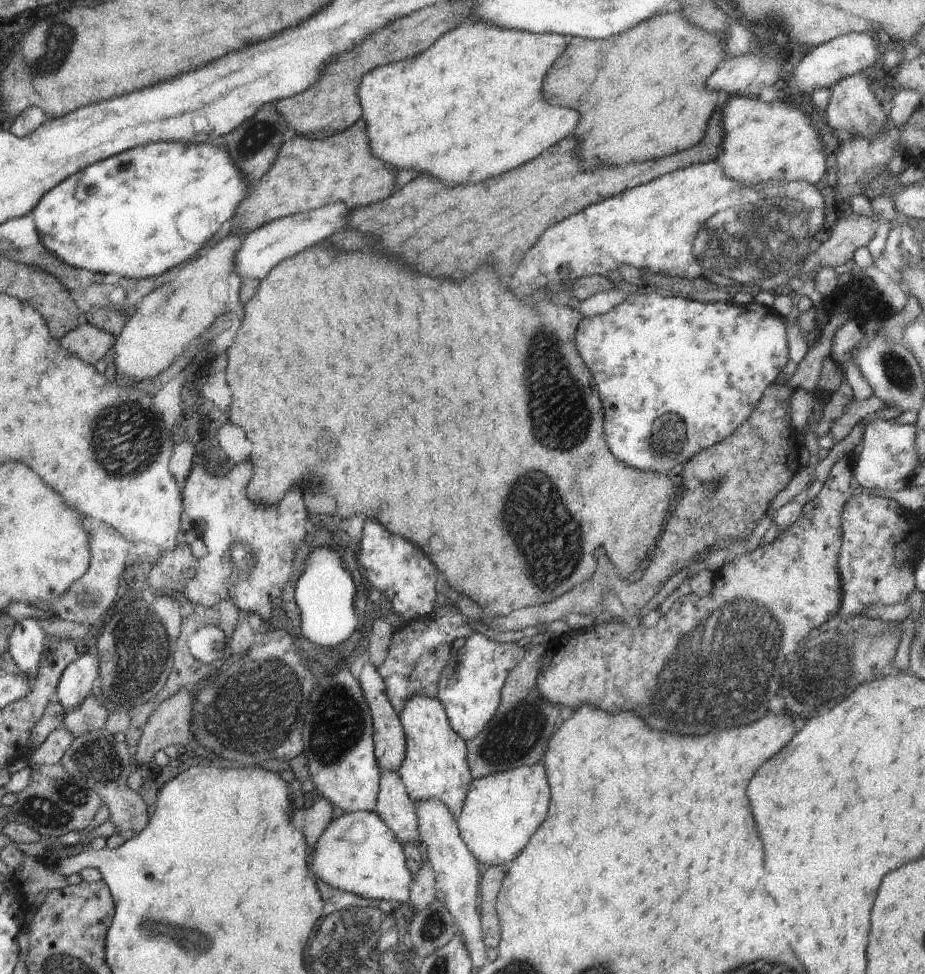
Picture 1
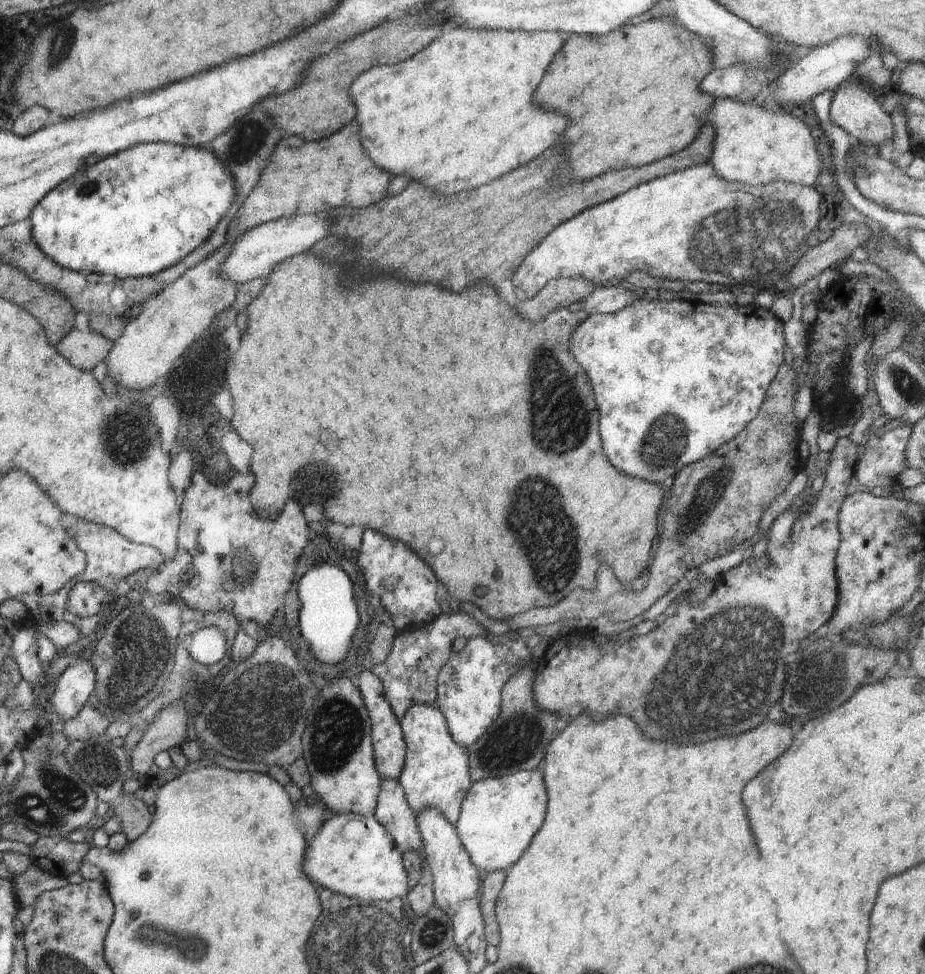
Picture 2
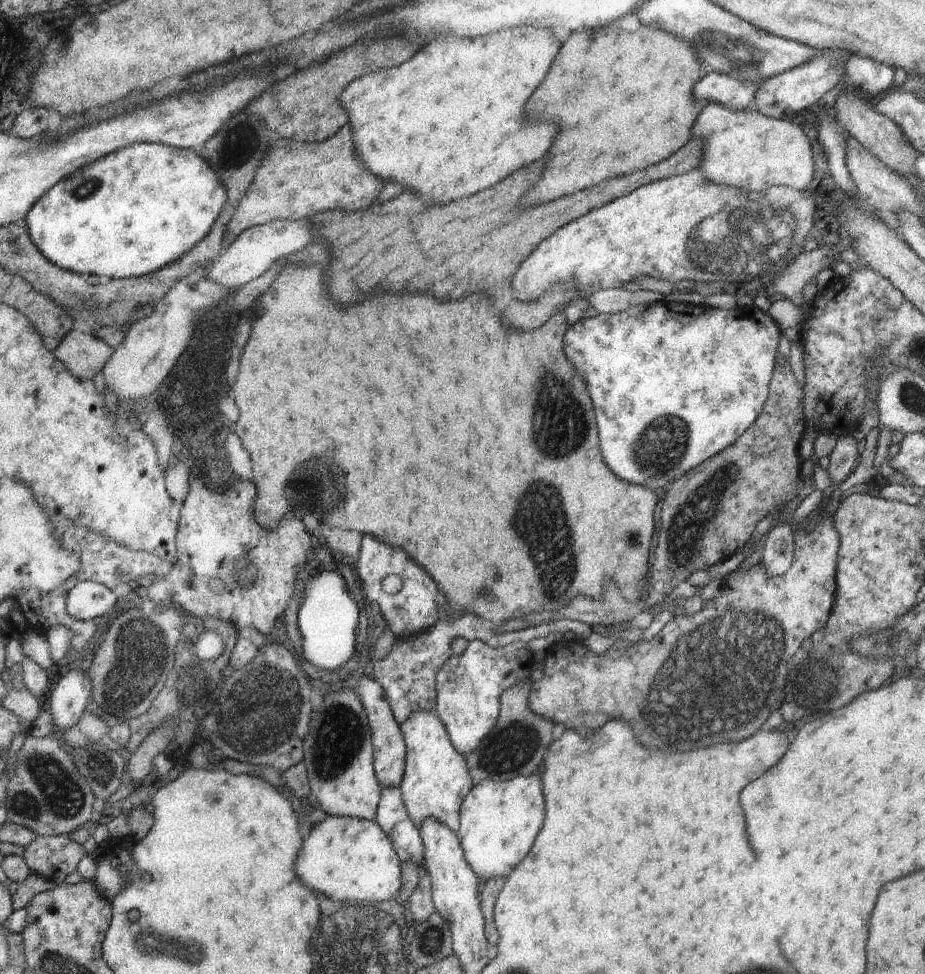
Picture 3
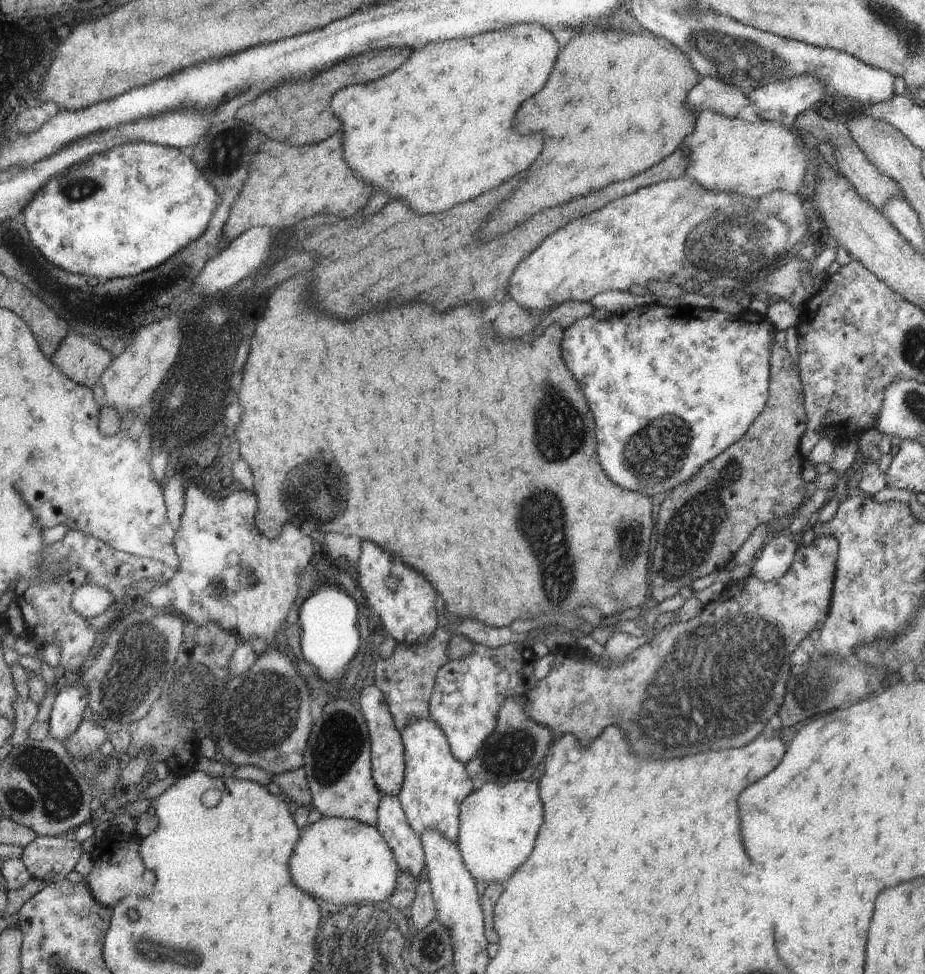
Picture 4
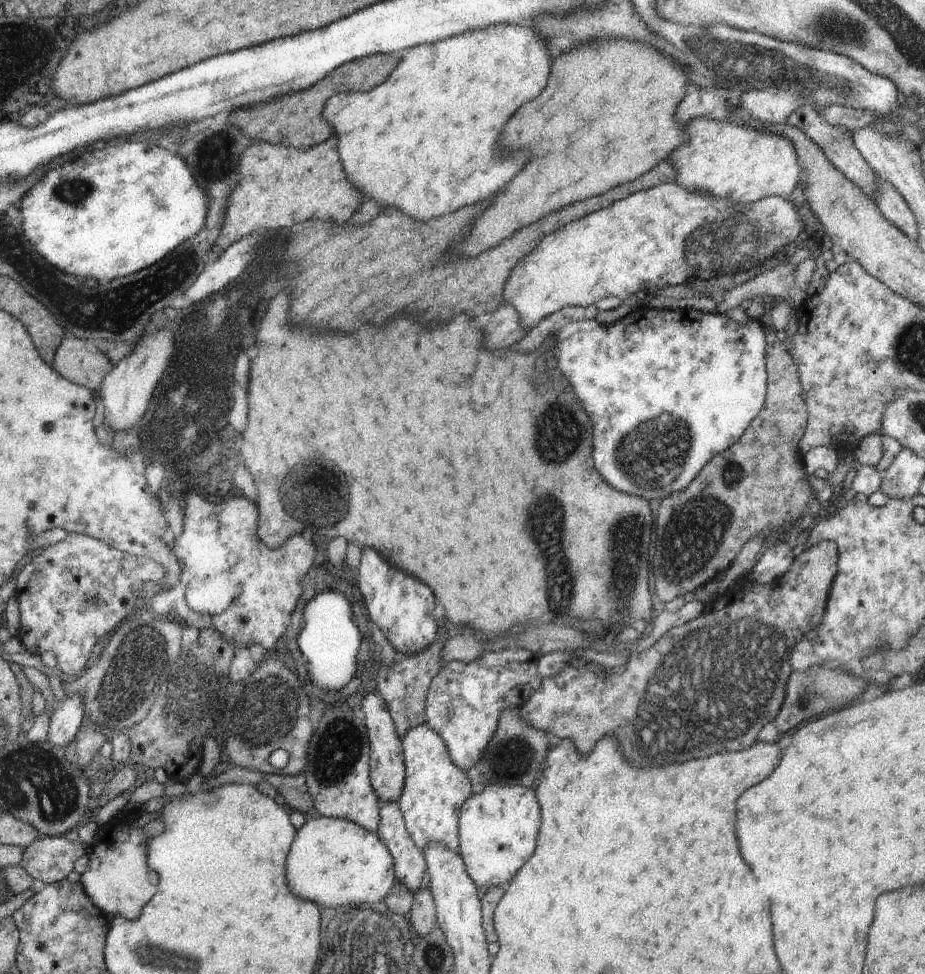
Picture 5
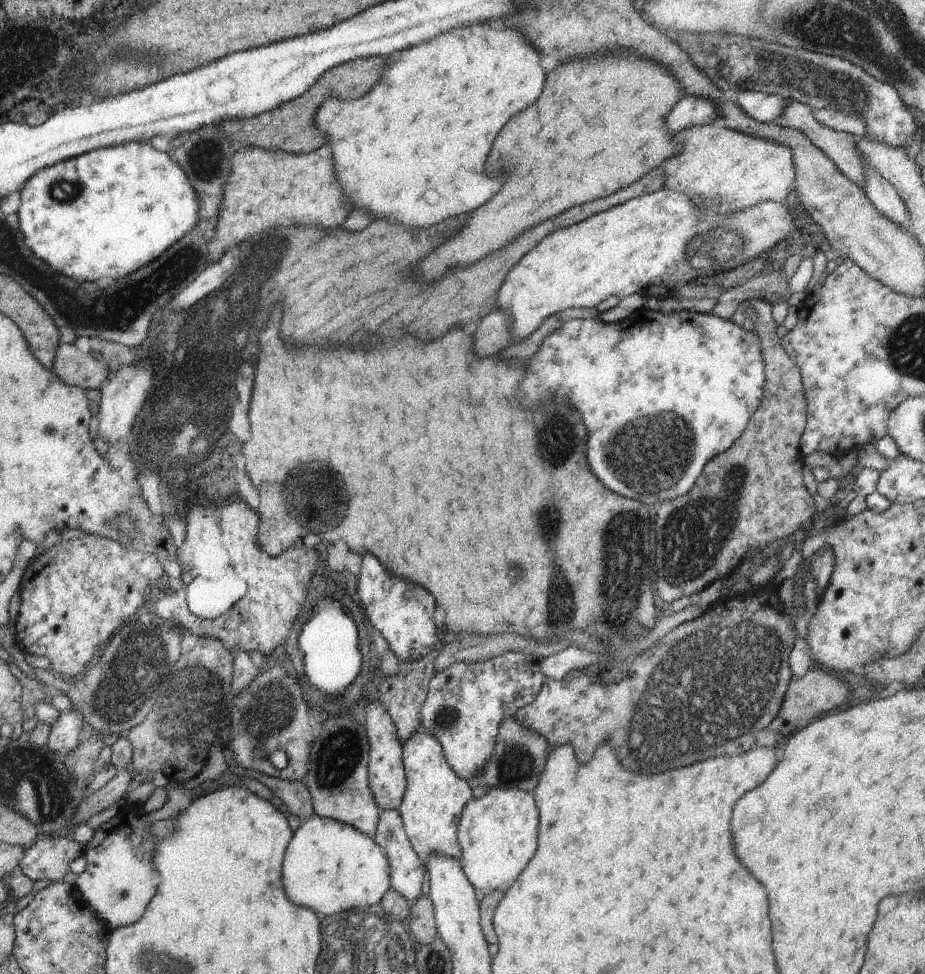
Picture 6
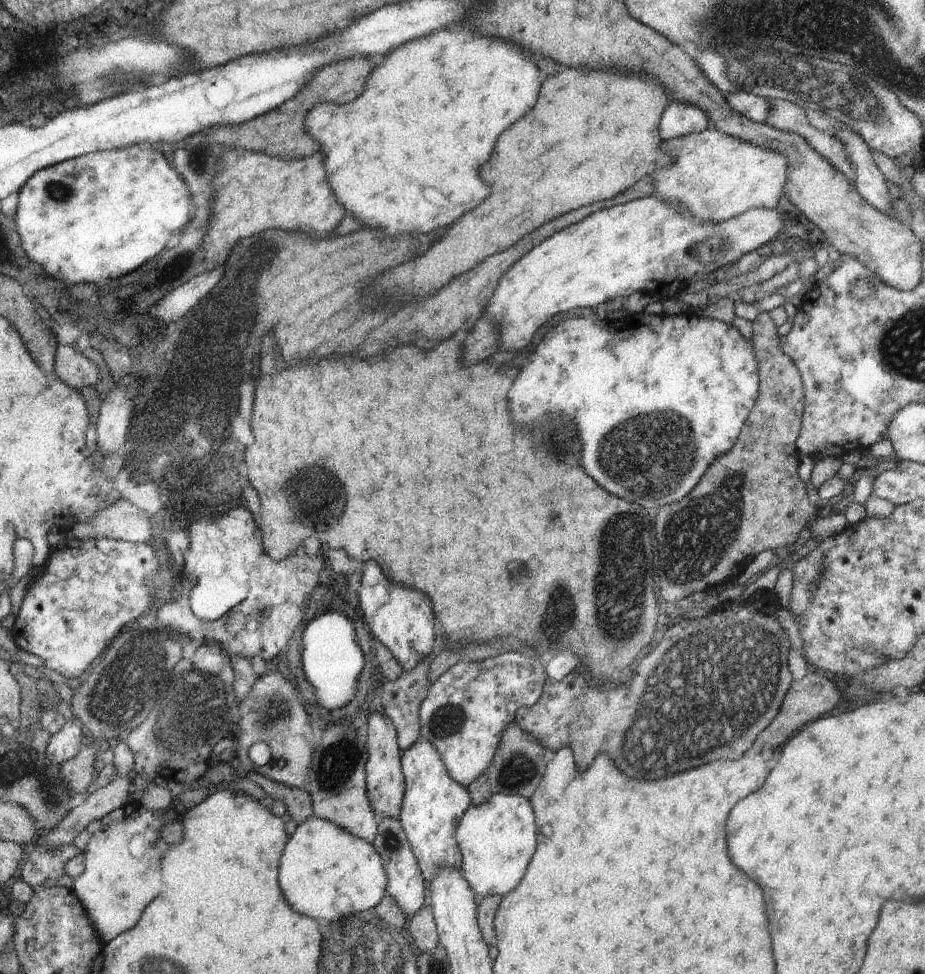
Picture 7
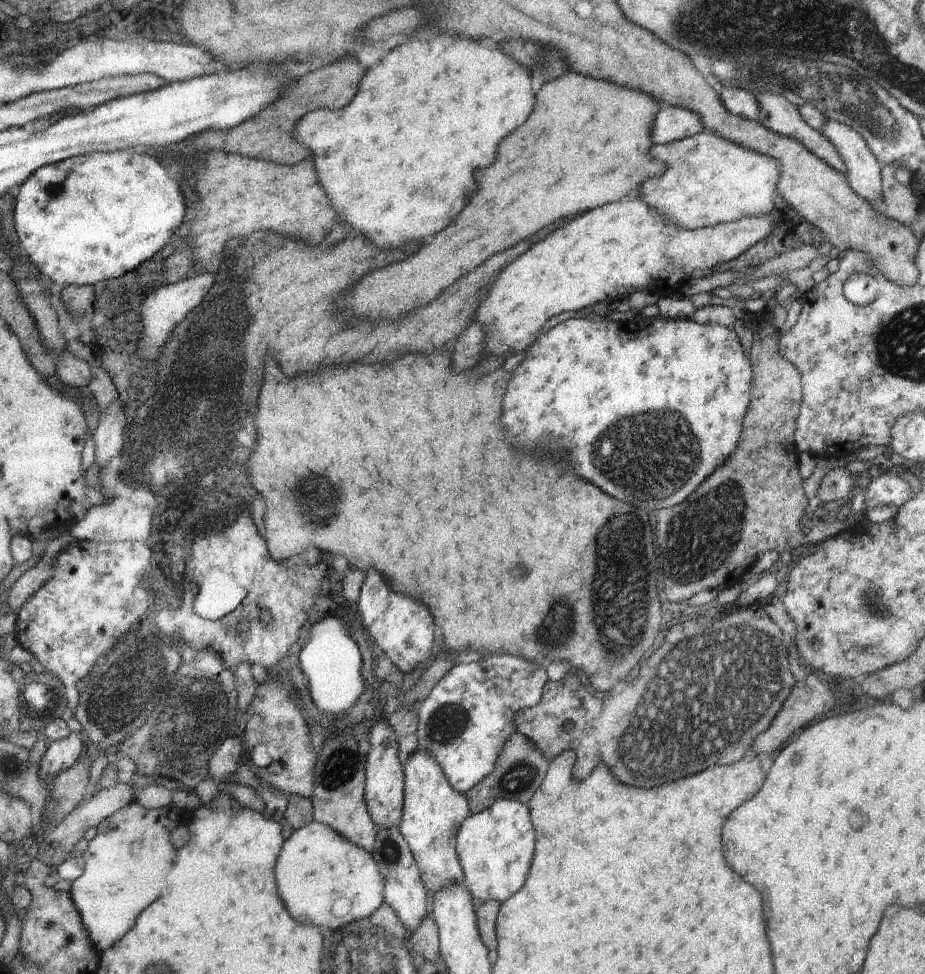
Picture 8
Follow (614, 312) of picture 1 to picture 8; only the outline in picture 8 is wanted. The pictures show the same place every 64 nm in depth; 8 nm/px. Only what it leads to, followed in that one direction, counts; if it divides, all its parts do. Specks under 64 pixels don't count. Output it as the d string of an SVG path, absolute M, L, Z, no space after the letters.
M658 316L643 317L640 322L630 322L630 330L628 330L628 322L608 322L608 320L594 322L594 319L589 318L571 319L538 336L538 340L526 350L526 358L514 370L508 392L504 396L504 424L506 424L508 440L512 444L520 444L530 450L534 446L550 446L552 450L556 448L570 450L572 460L578 464L578 470L574 470L578 476L584 476L588 482L596 484L606 494L618 500L630 502L632 506L638 506L644 510L658 510L658 508L668 508L684 502L698 488L698 484L710 472L714 472L714 468L720 462L724 462L731 456L741 436L743 419L746 417L753 389L751 361L744 354L744 348L736 332L723 325L699 324L686 318L668 319Z

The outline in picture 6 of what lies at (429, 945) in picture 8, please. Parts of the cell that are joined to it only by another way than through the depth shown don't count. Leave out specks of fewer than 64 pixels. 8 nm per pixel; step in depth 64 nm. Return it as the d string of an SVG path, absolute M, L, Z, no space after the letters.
M423 896L412 904L406 925L409 927L409 932L414 938L416 946L428 946L438 936L434 905L428 896Z

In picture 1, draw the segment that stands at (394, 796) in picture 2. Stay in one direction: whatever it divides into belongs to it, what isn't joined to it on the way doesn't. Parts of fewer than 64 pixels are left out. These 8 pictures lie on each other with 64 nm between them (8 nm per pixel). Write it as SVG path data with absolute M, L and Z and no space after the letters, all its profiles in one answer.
M381 772L375 813L380 816L380 820L384 820L390 826L390 830L396 834L396 838L398 838L400 844L419 842L419 826L415 807L415 802L410 800L410 796L406 792L406 786L404 786L400 775L397 772Z

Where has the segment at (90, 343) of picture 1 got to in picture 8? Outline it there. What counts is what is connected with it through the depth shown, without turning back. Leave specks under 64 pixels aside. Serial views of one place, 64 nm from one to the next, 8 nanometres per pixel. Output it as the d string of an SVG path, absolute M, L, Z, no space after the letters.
M66 349L56 359L56 376L70 388L89 386L93 380L88 362L76 358Z

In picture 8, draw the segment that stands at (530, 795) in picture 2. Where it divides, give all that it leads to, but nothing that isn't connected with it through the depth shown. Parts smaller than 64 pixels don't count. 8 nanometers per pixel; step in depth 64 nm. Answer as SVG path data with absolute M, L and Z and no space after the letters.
M498 798L485 810L471 812L461 823L456 841L464 885L473 898L483 903L492 900L502 903L525 886L536 838L530 810L522 802Z

